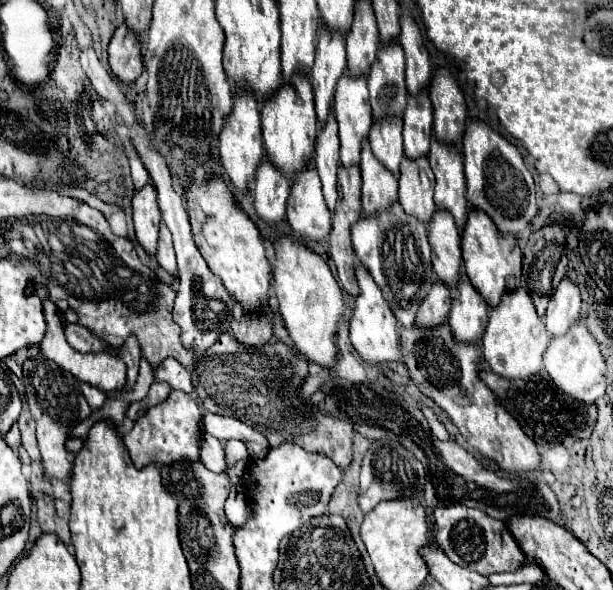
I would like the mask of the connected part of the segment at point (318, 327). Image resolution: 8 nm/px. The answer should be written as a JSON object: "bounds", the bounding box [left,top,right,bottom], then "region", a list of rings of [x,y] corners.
{"bounds":[273,236,345,370],"region":[[[293,236],[275,238],[275,268],[273,268],[273,288],[279,300],[279,310],[289,336],[293,338],[297,350],[307,358],[307,362],[319,364],[325,370],[333,370],[337,364],[337,330],[343,318],[345,302],[339,284],[335,282],[327,262],[307,250]]]}

